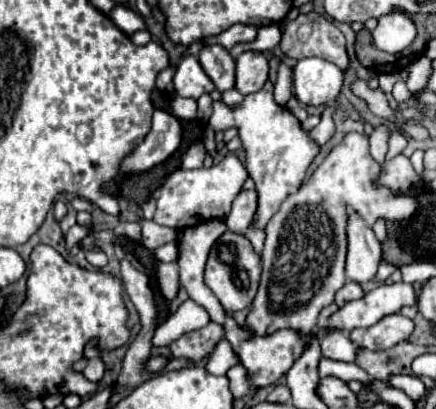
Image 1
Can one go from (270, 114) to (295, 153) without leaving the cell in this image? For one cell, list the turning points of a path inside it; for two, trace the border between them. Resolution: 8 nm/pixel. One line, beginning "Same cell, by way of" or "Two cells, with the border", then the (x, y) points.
Same cell, by way of (275, 125), (295, 152)

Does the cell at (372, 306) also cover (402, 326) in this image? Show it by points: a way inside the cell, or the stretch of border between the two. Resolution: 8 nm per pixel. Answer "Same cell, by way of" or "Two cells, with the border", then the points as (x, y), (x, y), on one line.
Two cells, with the border (349, 332), (352, 329), (371, 327), (380, 319), (386, 317), (386, 315), (400, 312)

